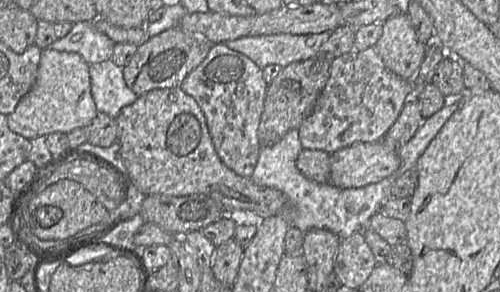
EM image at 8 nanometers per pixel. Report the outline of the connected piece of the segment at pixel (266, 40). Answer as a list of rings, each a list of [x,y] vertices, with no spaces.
[[[324,31],[303,35],[280,33],[246,36],[224,44],[250,58],[261,69],[268,65],[284,68],[293,62],[316,57],[331,33],[332,31]]]

